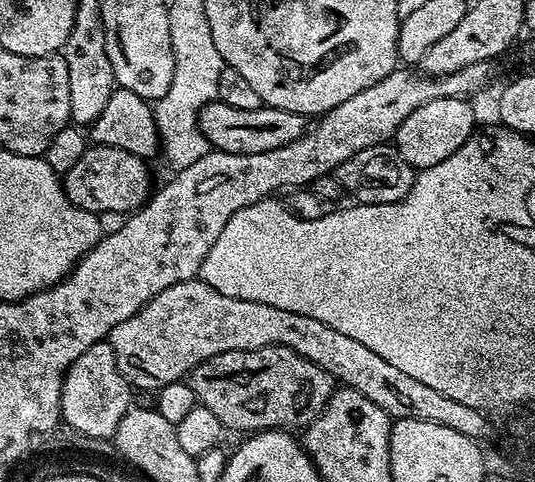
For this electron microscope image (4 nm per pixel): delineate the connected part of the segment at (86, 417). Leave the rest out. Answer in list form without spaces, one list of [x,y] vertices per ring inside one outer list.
[[[108,340],[97,341],[65,372],[61,387],[61,421],[83,435],[112,438],[119,427],[119,419],[131,408],[129,393],[131,386],[119,371],[119,363],[115,363],[115,351],[111,351]]]

